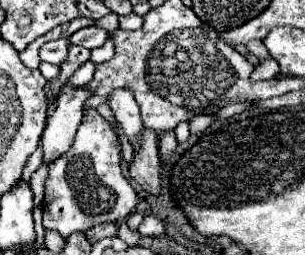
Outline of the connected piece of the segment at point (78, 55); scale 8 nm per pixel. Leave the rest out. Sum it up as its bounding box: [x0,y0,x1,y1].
[59,44,89,84]

